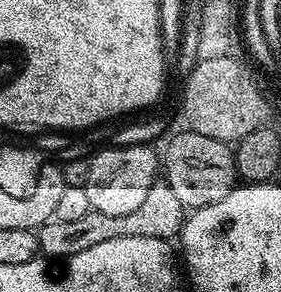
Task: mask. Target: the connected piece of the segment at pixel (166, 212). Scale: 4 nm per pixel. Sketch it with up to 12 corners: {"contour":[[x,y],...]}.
{"contour":[[164,180],[128,216],[91,212],[38,227],[38,249],[61,260],[124,236],[174,240],[184,207]]}

